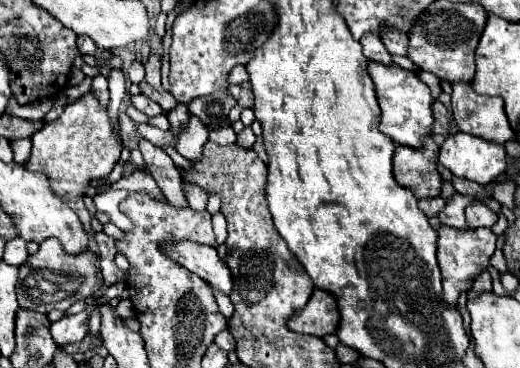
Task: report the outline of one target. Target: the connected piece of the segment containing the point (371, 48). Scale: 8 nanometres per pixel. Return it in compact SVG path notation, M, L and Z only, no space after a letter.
M367 33L363 35L363 39L359 39L359 43L363 45L363 55L369 59L369 61L379 61L383 65L391 65L391 55L387 53L385 45L379 41L379 35L375 33Z

